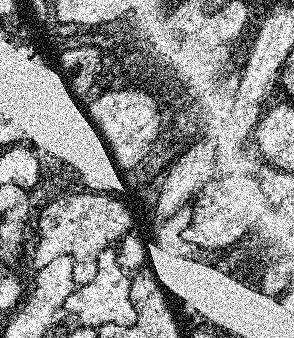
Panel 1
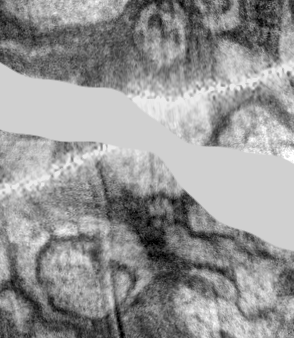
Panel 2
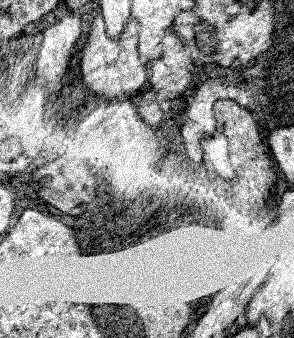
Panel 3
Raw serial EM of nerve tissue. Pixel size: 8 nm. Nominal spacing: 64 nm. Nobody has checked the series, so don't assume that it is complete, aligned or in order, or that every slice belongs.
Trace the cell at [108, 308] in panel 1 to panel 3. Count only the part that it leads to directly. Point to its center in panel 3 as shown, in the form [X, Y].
[156, 9]

